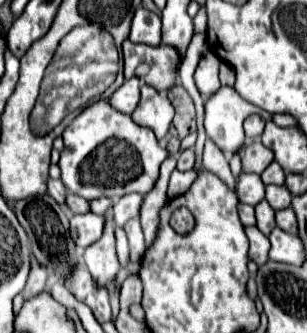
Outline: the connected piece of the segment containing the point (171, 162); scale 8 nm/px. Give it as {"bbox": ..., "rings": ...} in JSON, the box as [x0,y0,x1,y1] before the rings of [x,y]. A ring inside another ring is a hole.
{"bbox":[140,156,176,249],"rings":[[[170,156],[162,168],[160,168],[160,178],[158,184],[154,186],[154,192],[144,196],[144,204],[140,208],[140,222],[142,222],[142,230],[145,239],[146,249],[154,242],[154,236],[158,232],[158,220],[160,220],[160,210],[164,206],[166,198],[166,188],[168,188],[168,178],[172,174],[172,170],[176,168],[176,158]]]}

